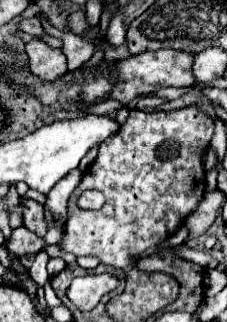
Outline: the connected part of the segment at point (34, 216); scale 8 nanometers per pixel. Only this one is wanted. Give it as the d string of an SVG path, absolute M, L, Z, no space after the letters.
M20 196L20 206L24 210L24 226L32 232L36 232L40 238L44 238L46 234L46 224L44 224L44 210L38 202L34 202L32 198L26 198L26 196Z

